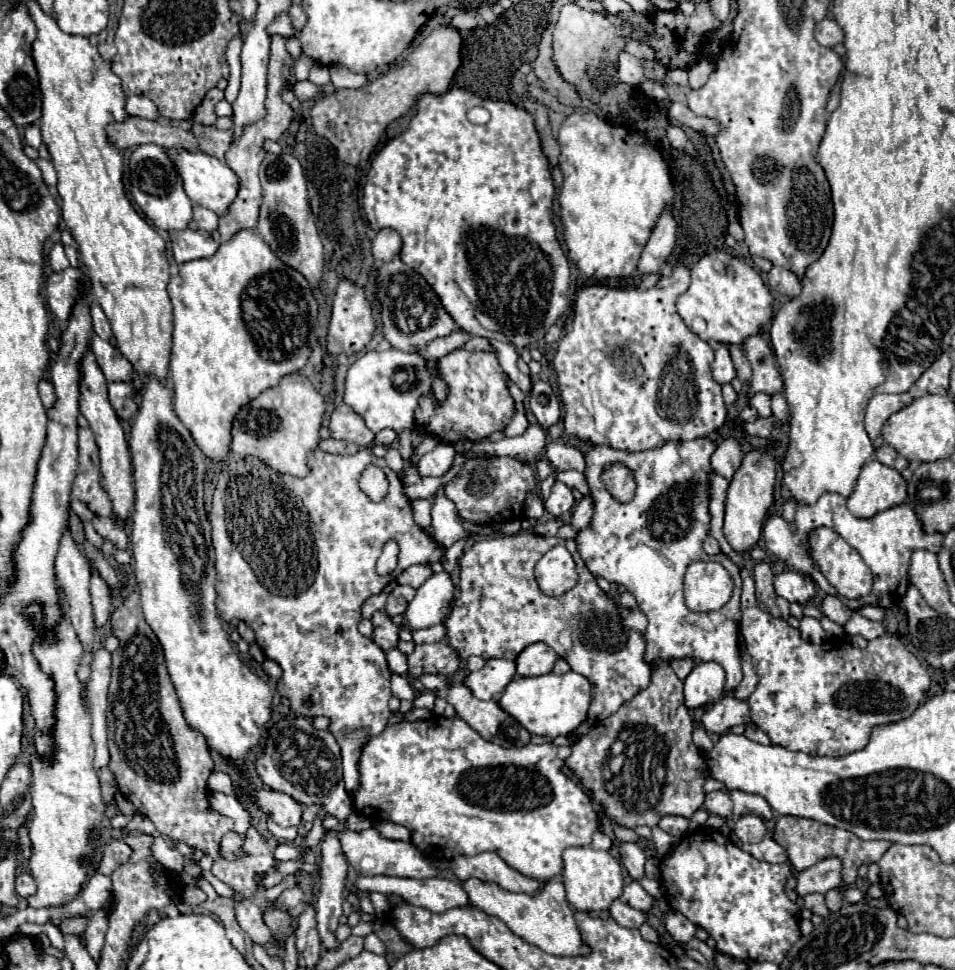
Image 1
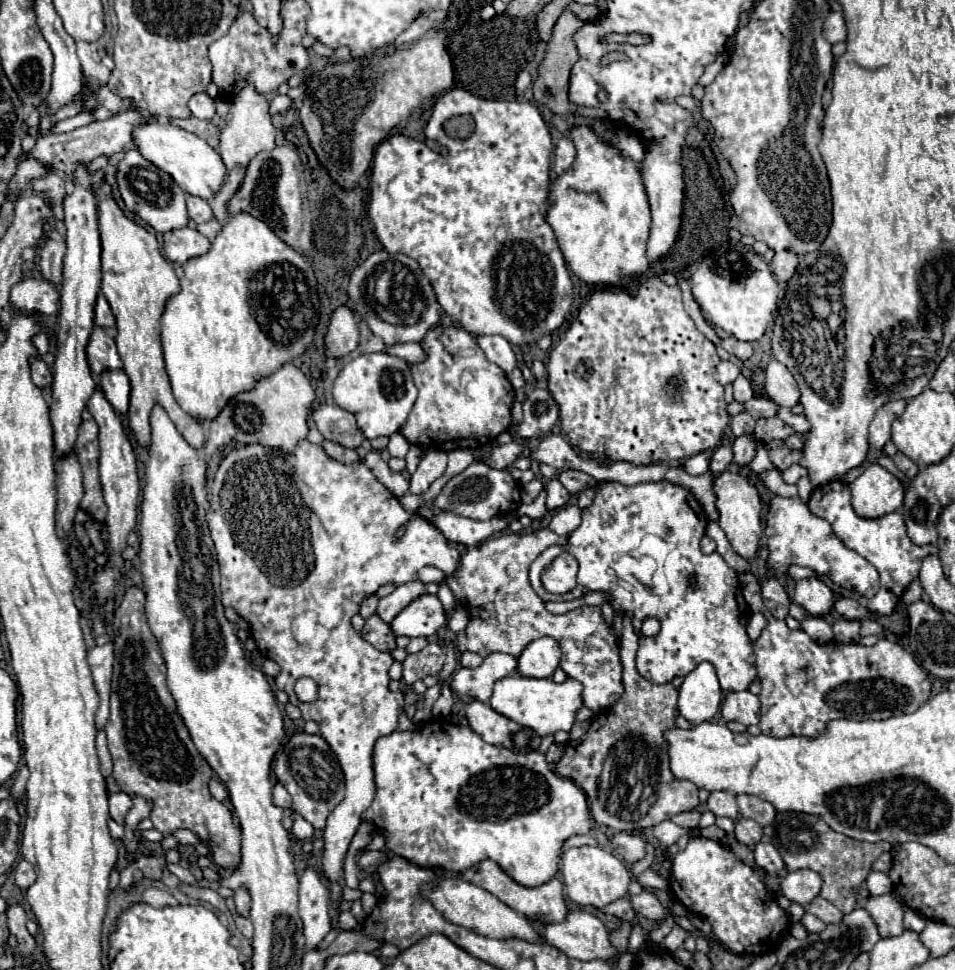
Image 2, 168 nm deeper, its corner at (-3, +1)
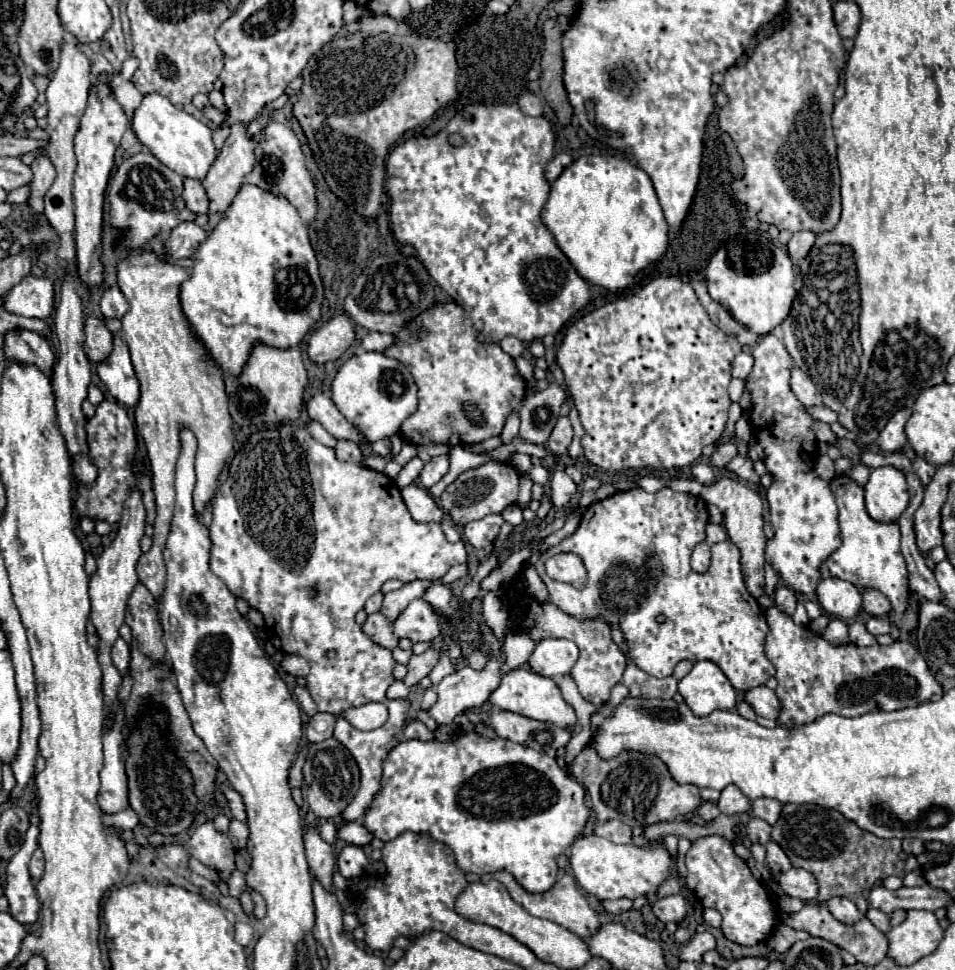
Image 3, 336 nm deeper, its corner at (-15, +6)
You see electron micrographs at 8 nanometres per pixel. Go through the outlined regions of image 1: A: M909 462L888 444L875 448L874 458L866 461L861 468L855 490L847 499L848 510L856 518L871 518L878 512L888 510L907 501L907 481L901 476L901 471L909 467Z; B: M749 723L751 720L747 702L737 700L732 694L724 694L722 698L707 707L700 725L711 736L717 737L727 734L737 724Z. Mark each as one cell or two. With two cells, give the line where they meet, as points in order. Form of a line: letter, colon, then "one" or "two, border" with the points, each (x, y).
A: two, border (874, 459), (887, 465), (900, 472)
B: one

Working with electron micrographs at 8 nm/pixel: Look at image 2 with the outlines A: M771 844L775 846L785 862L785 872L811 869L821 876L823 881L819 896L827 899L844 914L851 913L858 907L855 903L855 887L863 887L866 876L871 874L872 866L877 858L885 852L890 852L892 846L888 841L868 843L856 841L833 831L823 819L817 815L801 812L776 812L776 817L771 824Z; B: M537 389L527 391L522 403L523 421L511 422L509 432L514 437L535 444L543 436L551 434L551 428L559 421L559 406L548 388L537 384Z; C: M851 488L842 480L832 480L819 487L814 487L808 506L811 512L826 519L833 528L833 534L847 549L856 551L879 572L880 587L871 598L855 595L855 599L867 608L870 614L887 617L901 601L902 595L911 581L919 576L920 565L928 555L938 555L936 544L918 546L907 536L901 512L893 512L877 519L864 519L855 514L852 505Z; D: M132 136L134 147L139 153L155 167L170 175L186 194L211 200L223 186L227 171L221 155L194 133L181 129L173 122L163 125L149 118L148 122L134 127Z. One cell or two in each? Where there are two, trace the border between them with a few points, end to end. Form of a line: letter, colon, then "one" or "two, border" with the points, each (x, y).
A: one
B: one
C: one
D: one

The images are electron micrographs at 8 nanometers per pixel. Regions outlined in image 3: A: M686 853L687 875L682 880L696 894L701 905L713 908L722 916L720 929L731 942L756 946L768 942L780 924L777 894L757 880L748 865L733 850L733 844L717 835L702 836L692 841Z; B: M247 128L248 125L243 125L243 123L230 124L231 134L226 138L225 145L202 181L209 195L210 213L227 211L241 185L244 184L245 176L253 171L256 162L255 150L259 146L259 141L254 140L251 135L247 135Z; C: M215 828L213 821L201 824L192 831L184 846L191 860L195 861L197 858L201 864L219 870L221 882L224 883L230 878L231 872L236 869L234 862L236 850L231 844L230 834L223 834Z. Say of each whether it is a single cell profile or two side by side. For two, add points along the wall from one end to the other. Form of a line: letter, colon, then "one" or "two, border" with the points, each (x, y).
A: one
B: one
C: one

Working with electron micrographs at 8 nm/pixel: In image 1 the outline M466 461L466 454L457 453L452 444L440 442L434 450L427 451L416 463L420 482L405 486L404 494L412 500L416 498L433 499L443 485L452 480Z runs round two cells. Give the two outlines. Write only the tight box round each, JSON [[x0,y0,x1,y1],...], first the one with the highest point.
[[416,442,457,477],[404,453,466,500]]

